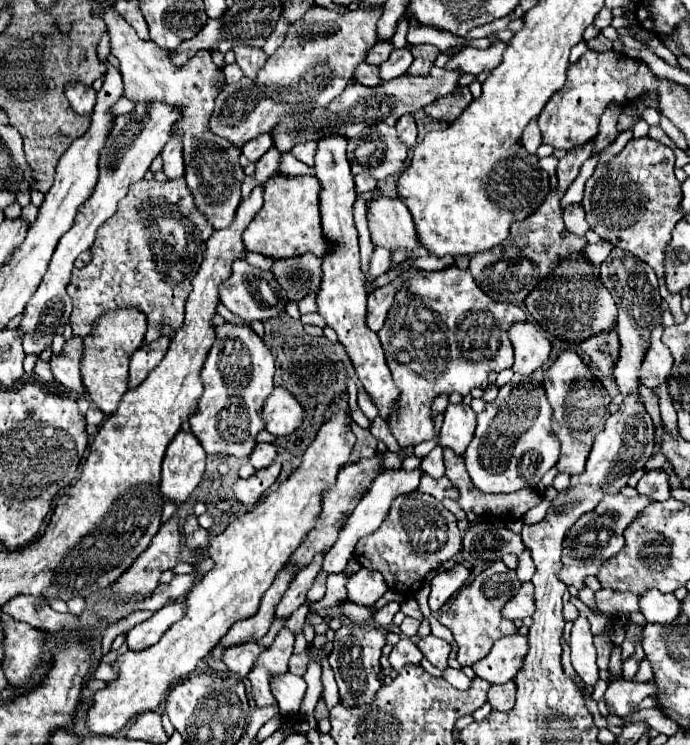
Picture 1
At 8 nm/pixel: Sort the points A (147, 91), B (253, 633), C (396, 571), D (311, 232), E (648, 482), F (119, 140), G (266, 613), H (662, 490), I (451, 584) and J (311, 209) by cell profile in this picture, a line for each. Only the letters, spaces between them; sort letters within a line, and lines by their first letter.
A
B G
C
D J
E H
F
I

